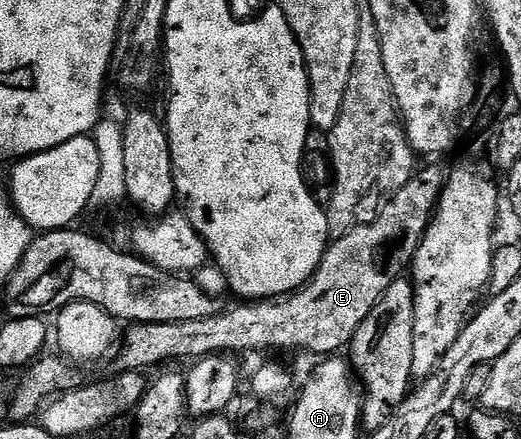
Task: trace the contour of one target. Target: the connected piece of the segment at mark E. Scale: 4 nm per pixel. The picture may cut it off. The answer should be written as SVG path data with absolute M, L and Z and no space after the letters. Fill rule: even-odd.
M438 166L419 169L367 226L353 226L344 237L333 239L327 245L316 272L292 294L283 294L280 298L242 300L237 303L239 306L231 310L230 307L223 308L219 314L208 316L205 320L127 325L117 351L117 369L146 372L149 366L173 363L170 362L173 358L197 360L210 354L234 352L230 350L307 350L317 356L334 356L345 351L356 336L356 328L364 324L364 316L376 308L380 296L388 292L401 271L398 269L402 266L402 258L406 264L413 263L414 254L430 227L447 181L447 171Z

